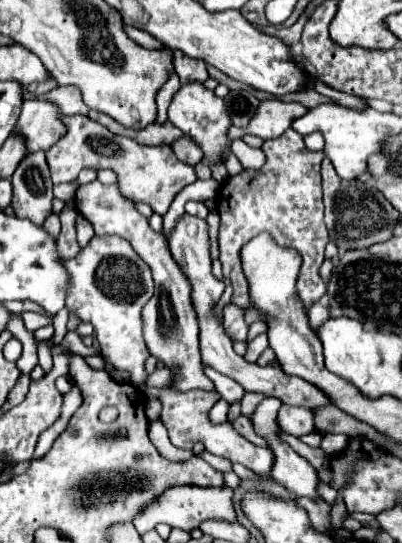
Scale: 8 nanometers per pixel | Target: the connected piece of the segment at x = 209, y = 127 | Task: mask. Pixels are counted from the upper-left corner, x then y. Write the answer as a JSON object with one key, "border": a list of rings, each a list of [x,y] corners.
{"border":[[[200,81],[184,83],[172,97],[172,103],[168,107],[168,119],[184,131],[184,135],[192,137],[204,151],[204,163],[224,159],[226,149],[230,147],[230,139],[226,137],[226,131],[230,127],[230,117],[226,115],[224,101],[216,97],[214,91],[206,89]]]}

